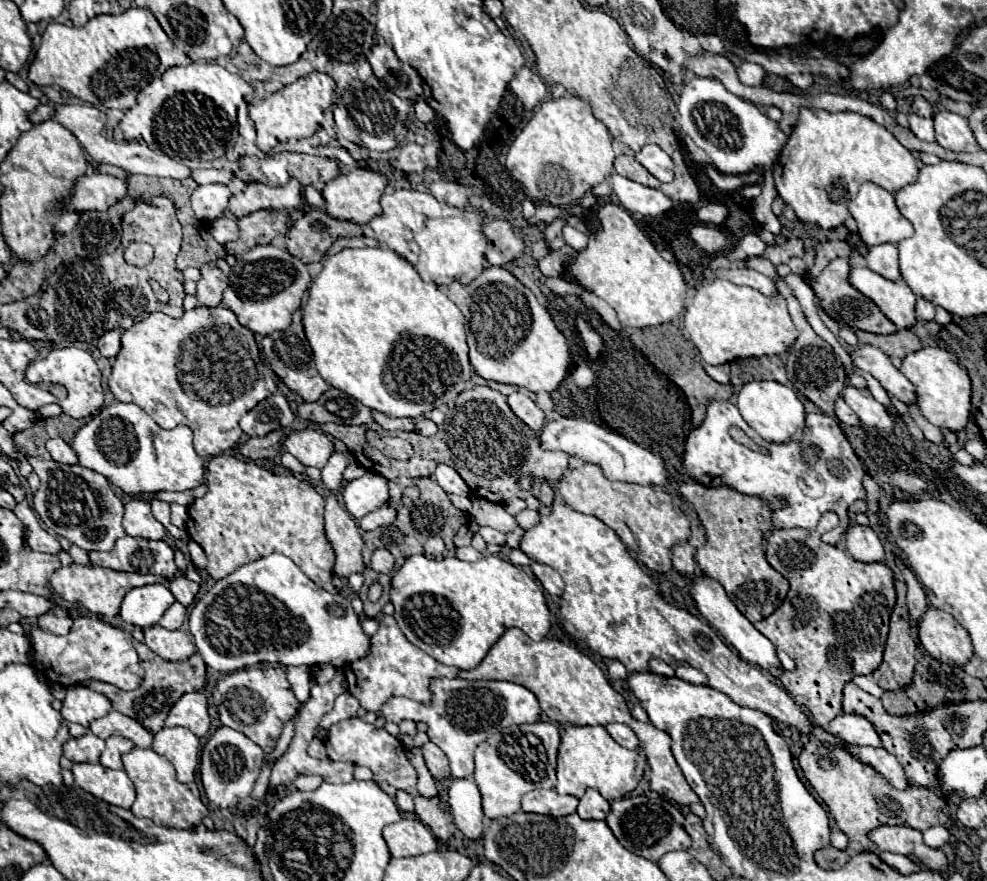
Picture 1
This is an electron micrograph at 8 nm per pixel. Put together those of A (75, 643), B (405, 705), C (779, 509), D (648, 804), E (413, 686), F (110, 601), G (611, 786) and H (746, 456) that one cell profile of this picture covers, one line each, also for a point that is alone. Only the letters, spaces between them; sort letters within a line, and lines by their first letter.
A
B
C H
D
E
F
G

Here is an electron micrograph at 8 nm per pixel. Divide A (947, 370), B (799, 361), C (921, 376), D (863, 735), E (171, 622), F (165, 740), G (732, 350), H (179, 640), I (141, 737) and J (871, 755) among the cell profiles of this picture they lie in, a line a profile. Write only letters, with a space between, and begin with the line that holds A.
A C
B
D
E
F
G
H
I
J

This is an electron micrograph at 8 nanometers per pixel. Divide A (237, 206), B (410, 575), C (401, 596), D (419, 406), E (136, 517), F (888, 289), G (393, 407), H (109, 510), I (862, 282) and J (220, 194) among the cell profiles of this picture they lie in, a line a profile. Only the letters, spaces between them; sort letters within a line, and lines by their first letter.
A
B C
D G
E
F I
H
J

